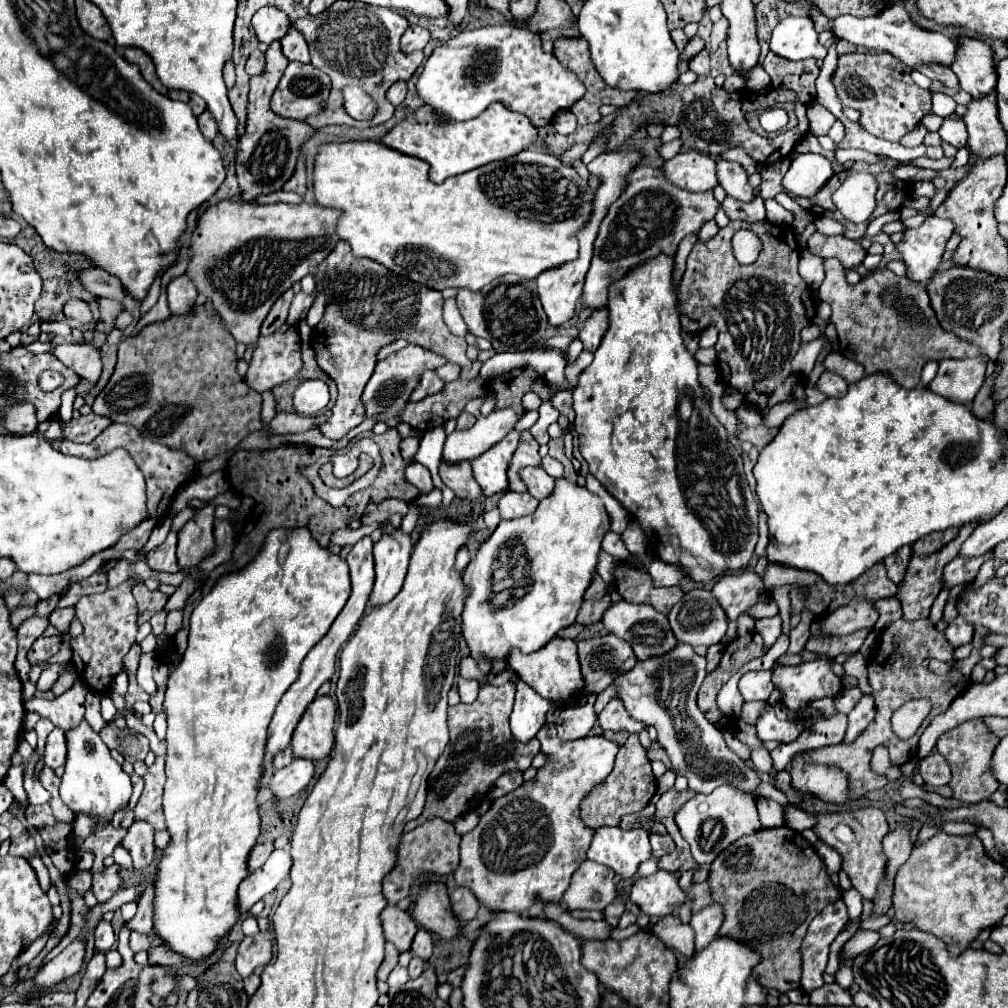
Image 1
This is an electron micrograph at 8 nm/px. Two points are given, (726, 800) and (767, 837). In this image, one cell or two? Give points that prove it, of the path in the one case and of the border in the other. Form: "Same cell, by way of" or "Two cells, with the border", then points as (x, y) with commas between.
Two cells, with the border (710, 866), (725, 848), (728, 848), (739, 838), (757, 832), (762, 827)

